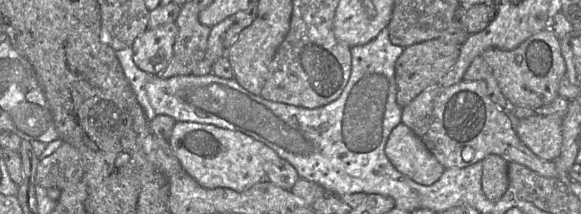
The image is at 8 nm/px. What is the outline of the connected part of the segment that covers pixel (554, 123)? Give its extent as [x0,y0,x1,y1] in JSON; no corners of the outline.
[515,115,563,161]

